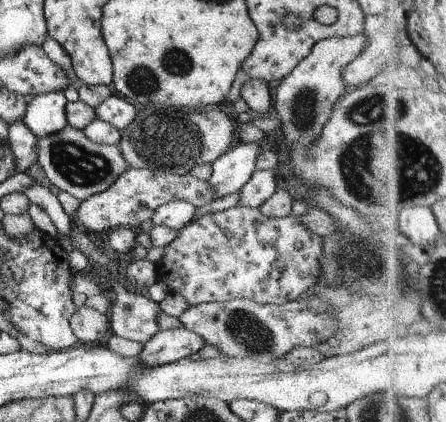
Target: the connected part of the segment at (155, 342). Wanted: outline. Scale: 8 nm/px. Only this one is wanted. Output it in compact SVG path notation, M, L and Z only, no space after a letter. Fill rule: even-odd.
M185 328L159 330L143 344L138 361L150 367L162 366L178 359L188 358L205 346L204 339Z

